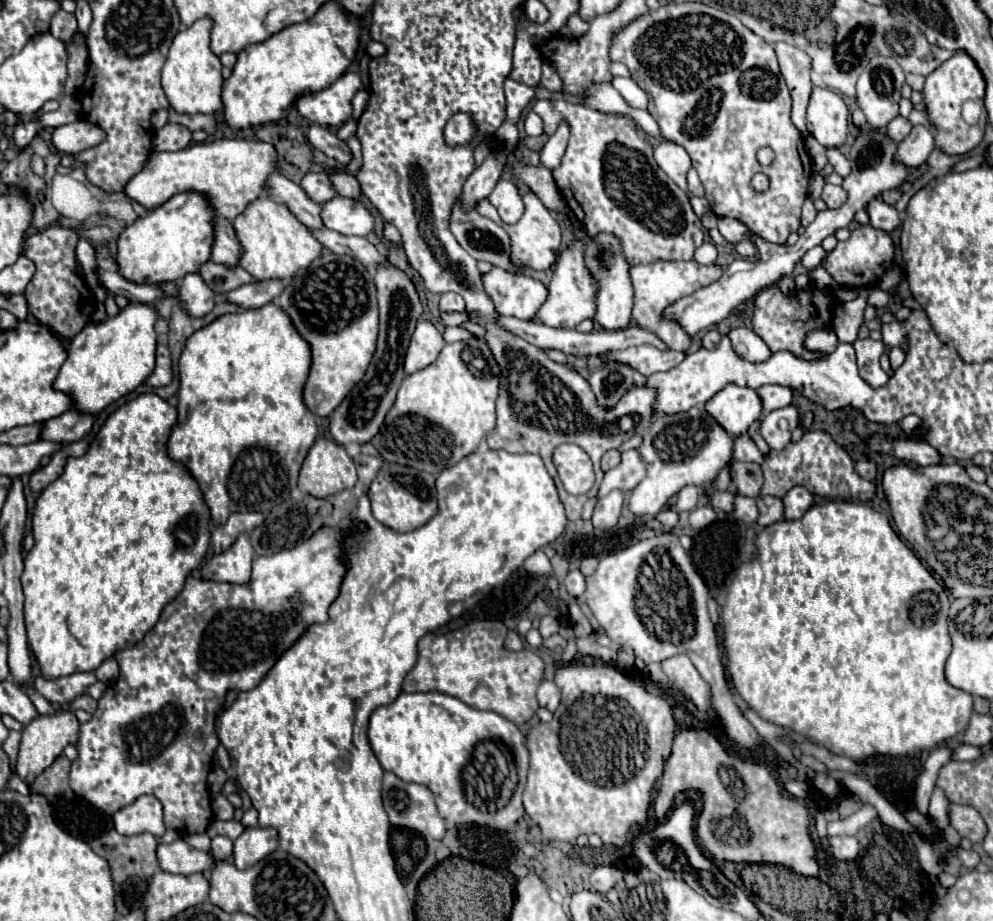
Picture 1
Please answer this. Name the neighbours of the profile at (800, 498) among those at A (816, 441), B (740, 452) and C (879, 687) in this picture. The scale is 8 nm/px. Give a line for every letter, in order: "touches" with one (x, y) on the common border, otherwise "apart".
A: touches (804, 488)
B: apart
C: touches (801, 516)

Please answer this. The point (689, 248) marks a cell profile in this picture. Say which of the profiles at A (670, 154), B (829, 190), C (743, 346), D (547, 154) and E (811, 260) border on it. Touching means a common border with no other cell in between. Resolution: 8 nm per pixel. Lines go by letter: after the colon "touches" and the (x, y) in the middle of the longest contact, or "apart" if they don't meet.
A: touches (665, 172)
B: apart
C: apart
D: touches (567, 140)
E: apart

